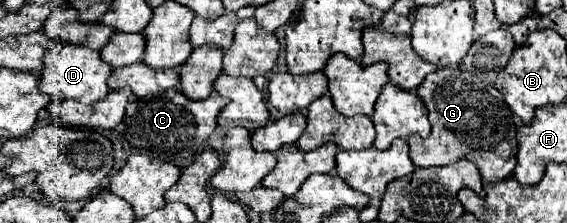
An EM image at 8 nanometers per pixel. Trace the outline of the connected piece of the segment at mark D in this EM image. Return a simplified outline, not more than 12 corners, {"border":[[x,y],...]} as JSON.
{"border":[[55,45],[38,90],[52,100],[94,104],[112,68],[98,50]]}

